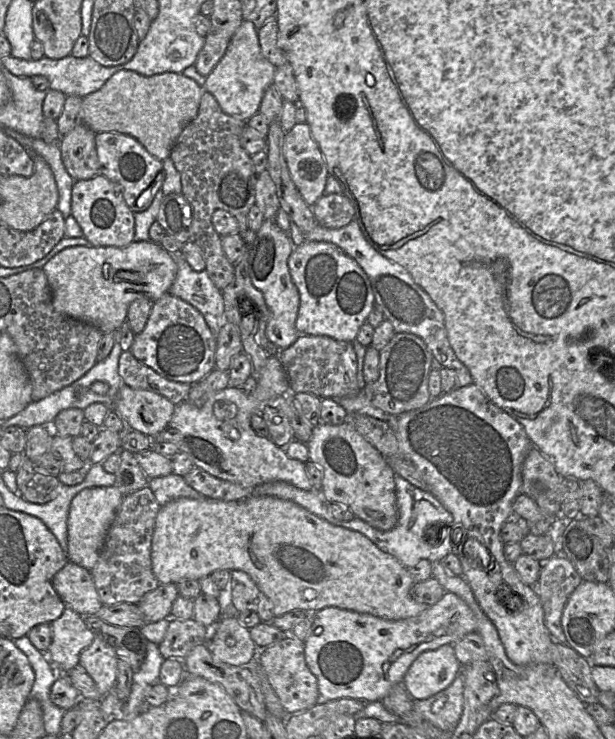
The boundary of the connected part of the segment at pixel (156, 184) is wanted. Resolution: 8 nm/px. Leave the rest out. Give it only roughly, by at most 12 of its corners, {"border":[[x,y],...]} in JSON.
{"border":[[96,133],[100,174],[134,213],[165,179],[162,162],[129,135]]}

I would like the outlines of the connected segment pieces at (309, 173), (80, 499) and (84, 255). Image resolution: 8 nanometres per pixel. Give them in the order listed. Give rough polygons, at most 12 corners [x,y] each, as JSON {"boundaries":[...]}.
{"boundaries":[[[306,122],[286,132],[283,152],[306,204],[325,194],[329,172]],[[86,488],[67,521],[69,561],[93,569],[124,495]],[[153,241],[68,247],[42,269],[55,310],[103,334],[178,270]]]}

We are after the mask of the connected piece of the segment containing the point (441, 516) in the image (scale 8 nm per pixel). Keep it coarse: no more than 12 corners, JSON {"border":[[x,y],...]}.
{"border":[[398,475],[399,515],[382,531],[358,517],[331,524],[361,532],[405,568],[441,561],[452,514]]}

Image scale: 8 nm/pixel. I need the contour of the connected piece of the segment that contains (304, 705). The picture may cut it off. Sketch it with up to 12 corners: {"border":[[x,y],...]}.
{"border":[[288,634],[259,662],[288,716],[319,702],[304,642]]}

